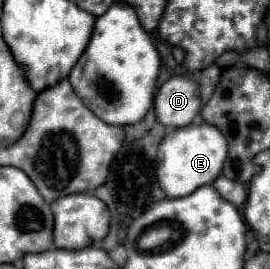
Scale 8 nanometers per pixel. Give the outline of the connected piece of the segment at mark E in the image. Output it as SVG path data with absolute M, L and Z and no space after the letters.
M191 123L187 127L175 129L159 145L157 153L157 183L167 197L183 197L191 191L211 185L223 171L227 159L227 141L223 133L209 123Z

